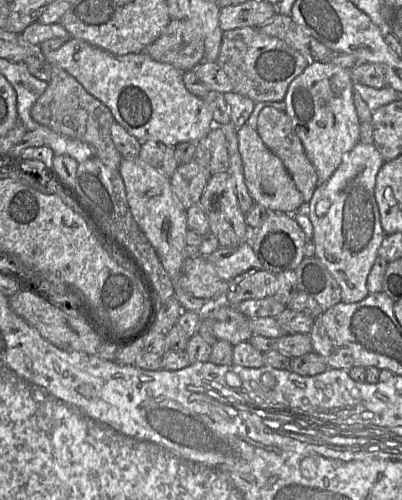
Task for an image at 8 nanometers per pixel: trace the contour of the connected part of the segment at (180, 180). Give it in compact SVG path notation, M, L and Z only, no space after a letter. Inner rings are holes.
M195 160L179 164L172 175L173 193L184 209L198 205L211 173Z

